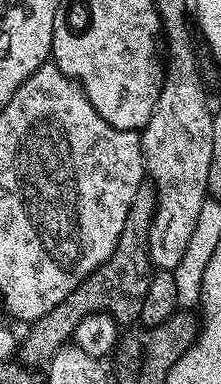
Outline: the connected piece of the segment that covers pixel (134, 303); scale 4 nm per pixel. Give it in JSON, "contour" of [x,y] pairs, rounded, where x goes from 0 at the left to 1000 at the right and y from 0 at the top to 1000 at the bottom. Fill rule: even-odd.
{"contour":[[[652,474],[633,495],[615,495],[597,536],[579,536],[579,568],[561,568],[561,599],[543,599],[525,651],[507,651],[498,669],[321,768],[271,786],[267,797],[240,799],[217,818],[190,820],[131,846],[127,870],[95,883],[81,901],[81,932],[113,956],[190,958],[222,951],[235,930],[330,878],[339,852],[407,813],[480,813],[552,849],[624,833],[633,807],[652,807],[652,776],[670,766],[688,716],[670,609],[706,557],[710,523],[715,497],[692,479]]]}

